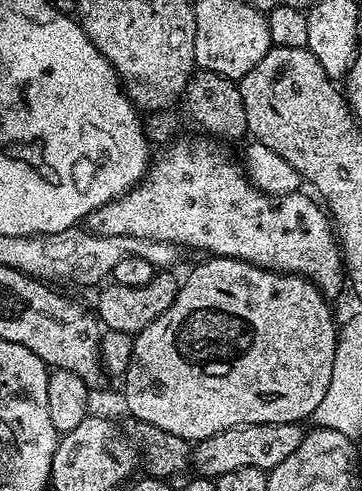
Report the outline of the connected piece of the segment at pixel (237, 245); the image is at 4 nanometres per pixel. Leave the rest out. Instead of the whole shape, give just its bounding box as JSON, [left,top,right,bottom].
[97,134,345,298]

